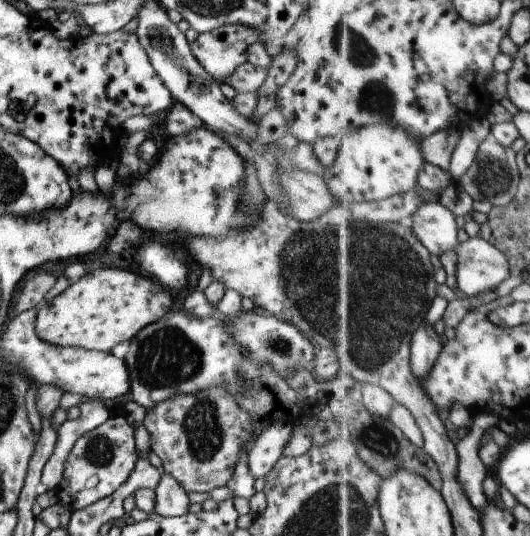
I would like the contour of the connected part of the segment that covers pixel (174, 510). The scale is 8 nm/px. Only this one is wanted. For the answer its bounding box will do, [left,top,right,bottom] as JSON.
[154,472,192,517]

